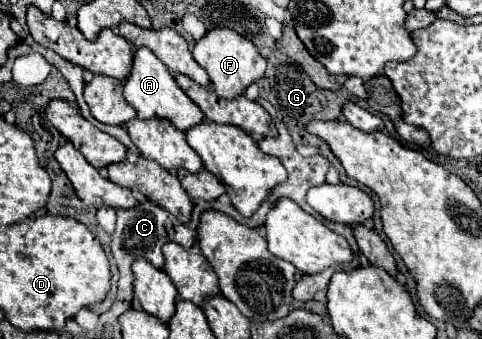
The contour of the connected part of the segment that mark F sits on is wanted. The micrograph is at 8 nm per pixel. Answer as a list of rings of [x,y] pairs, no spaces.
[[[227,27],[207,31],[205,37],[201,37],[195,43],[193,59],[209,73],[213,91],[225,99],[233,99],[233,97],[241,95],[251,83],[255,83],[257,79],[263,77],[265,67],[267,67],[267,61],[259,53],[259,49],[251,41],[247,41],[245,37],[241,37],[239,33],[235,33],[233,29],[227,29]]]

